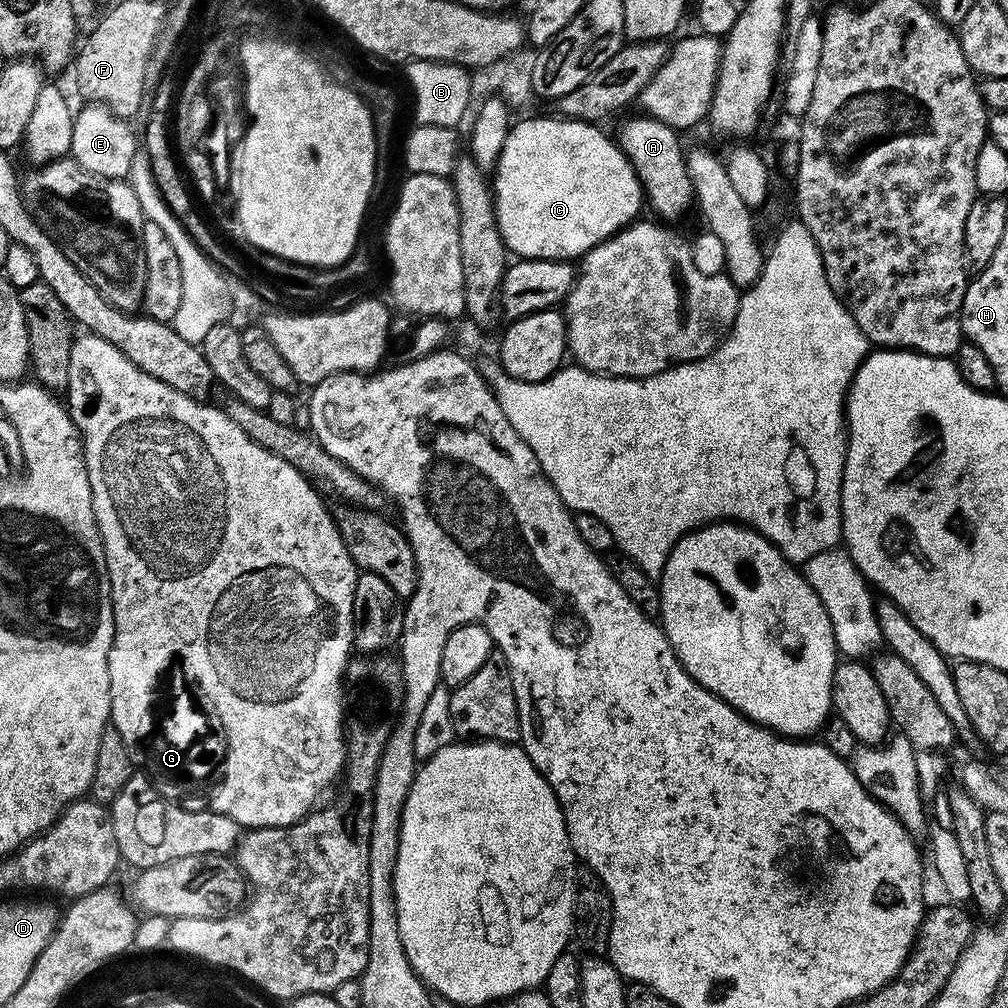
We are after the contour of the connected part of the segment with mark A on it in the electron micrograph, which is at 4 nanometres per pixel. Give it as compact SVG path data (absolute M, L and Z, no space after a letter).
M643 114L630 117L621 126L618 135L620 149L626 154L644 188L647 207L652 207L661 216L661 221L678 219L694 204L690 174L686 170L686 150L680 146L680 136L681 133L666 126L666 122Z

